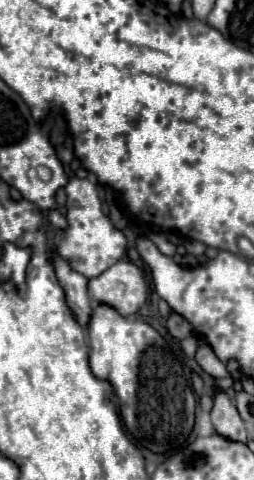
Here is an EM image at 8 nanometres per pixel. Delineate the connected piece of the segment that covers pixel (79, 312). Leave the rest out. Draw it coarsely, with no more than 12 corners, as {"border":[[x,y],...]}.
{"border":[[54,253],[56,277],[72,315],[86,329],[88,279]]}

